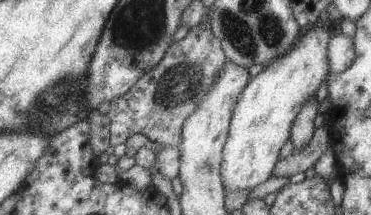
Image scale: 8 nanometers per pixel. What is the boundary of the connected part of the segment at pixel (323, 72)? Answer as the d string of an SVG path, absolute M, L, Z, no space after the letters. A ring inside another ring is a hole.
M309 27L309 30L297 39L293 49L275 57L255 76L251 77L247 85L241 90L237 103L233 108L228 125L227 139L223 144L222 160L220 163L220 177L226 190L253 189L263 181L267 181L273 173L282 145L289 140L290 127L301 105L309 101L309 97L316 97L319 85L326 80L329 73L329 63L325 49L329 43L329 31L321 27Z

